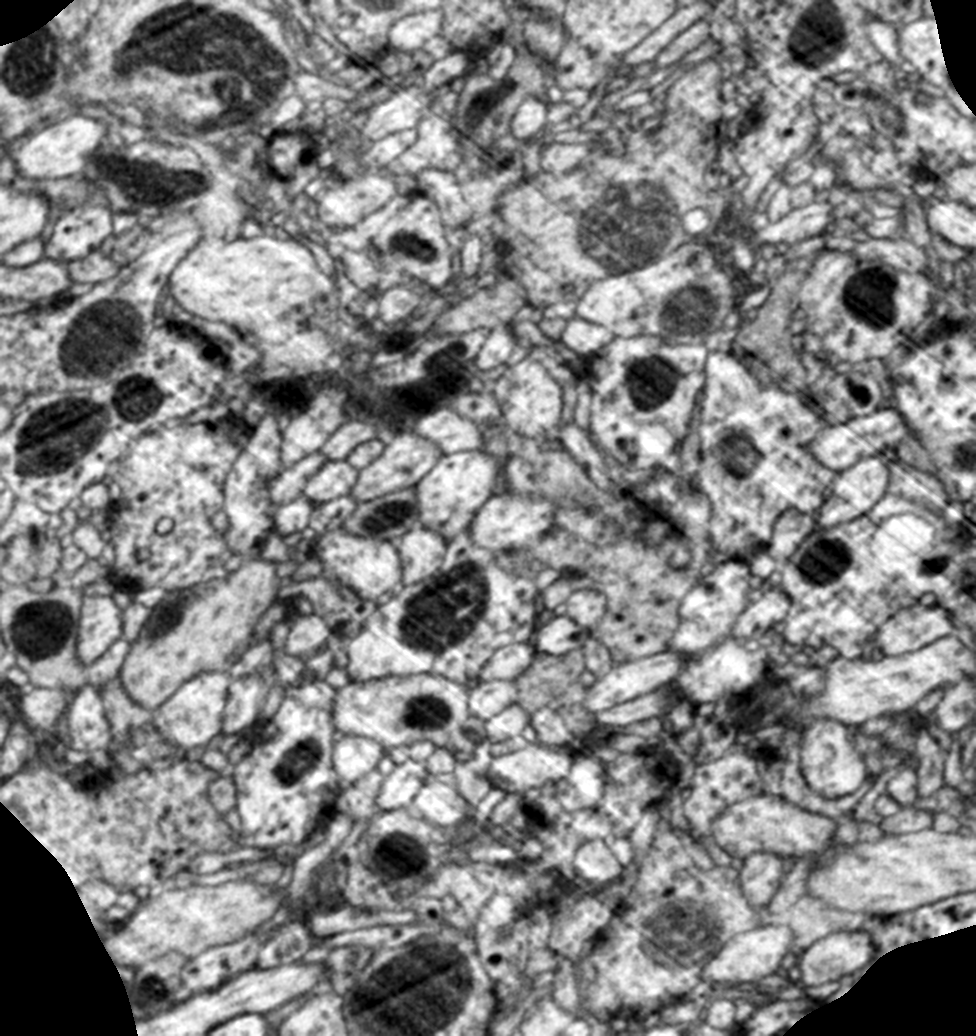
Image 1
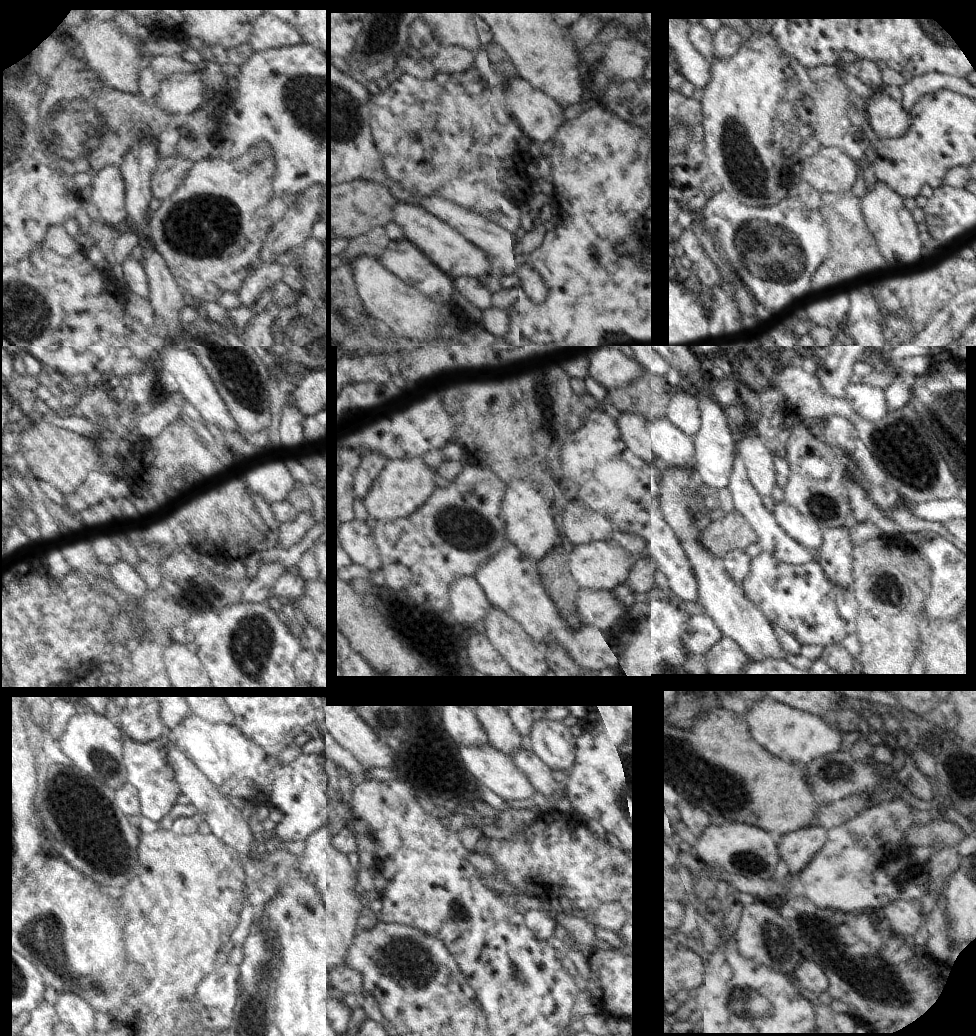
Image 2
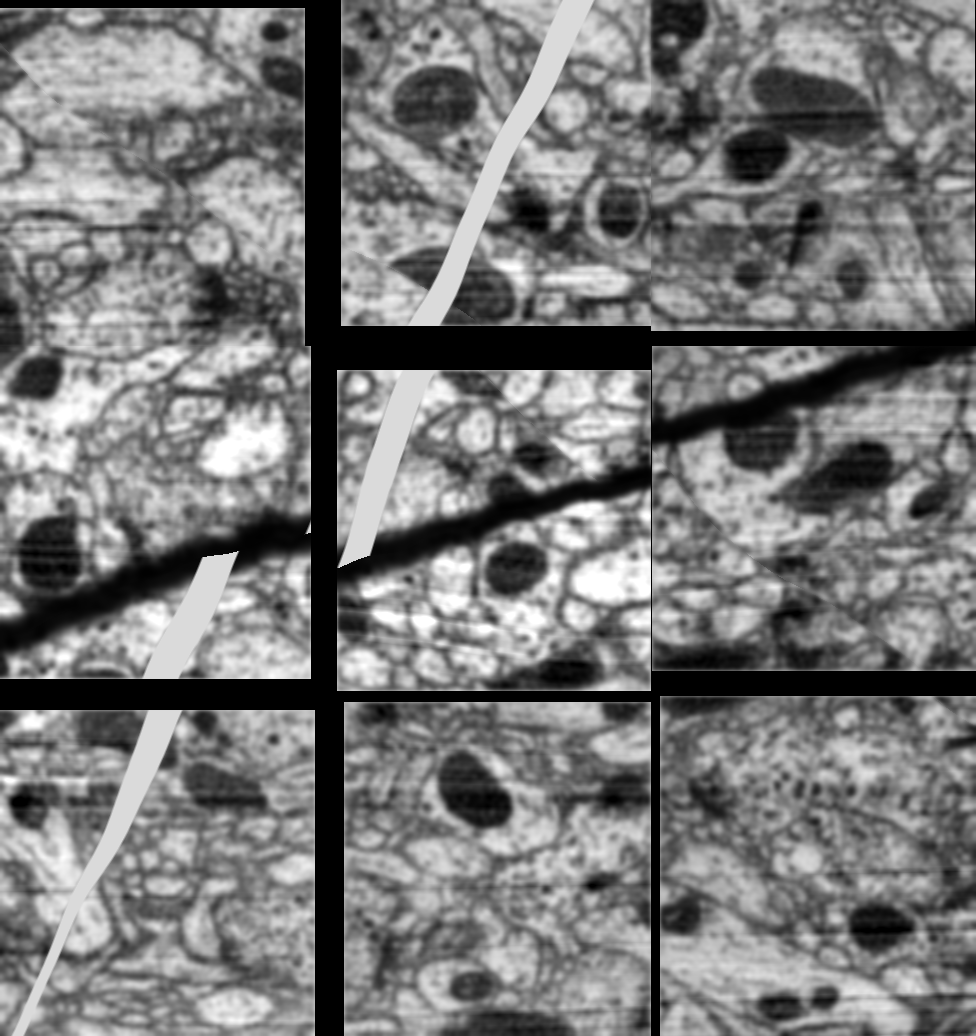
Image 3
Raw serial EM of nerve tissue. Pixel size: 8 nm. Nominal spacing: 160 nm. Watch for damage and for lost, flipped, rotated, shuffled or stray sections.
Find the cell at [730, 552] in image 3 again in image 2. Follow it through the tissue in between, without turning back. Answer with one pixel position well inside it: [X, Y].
[552, 742]

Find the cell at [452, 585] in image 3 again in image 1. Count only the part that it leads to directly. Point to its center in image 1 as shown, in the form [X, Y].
[530, 403]

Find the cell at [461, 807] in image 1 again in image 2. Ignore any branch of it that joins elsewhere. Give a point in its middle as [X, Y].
[759, 466]

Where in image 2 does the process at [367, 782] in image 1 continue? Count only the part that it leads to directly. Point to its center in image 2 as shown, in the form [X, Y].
[731, 532]

